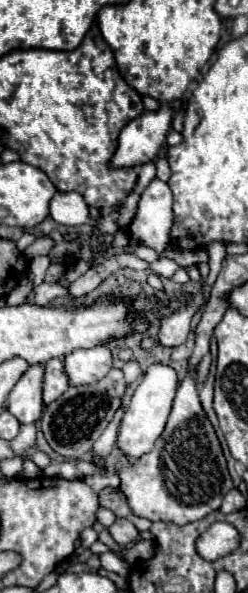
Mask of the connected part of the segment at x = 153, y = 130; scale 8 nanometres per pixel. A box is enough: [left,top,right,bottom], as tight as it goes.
[110,105,172,167]

